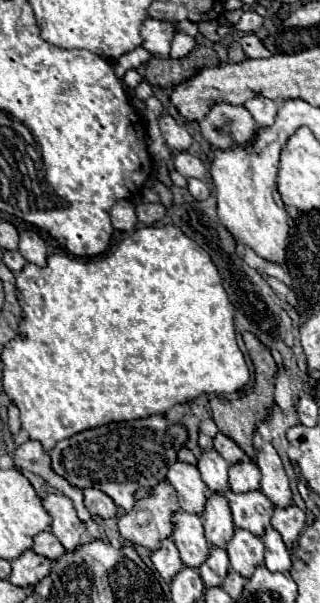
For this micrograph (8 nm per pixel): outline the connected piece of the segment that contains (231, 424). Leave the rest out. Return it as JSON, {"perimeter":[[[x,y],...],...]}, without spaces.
{"perimeter":[[[243,332],[243,342],[251,354],[251,362],[255,366],[255,386],[251,388],[251,392],[243,394],[241,398],[233,400],[233,402],[225,402],[219,398],[211,398],[209,400],[209,408],[213,412],[213,420],[219,428],[219,432],[223,432],[225,436],[233,438],[251,458],[253,458],[253,432],[255,432],[255,424],[259,420],[263,420],[263,414],[267,412],[267,408],[273,404],[273,386],[275,386],[275,372],[277,372],[277,364],[271,356],[271,352],[267,350],[265,344],[261,344],[261,340],[257,340],[257,336],[253,336],[251,332]]]}

